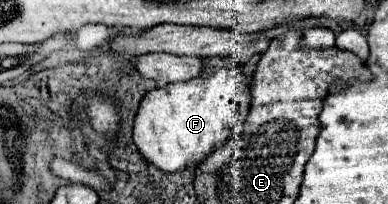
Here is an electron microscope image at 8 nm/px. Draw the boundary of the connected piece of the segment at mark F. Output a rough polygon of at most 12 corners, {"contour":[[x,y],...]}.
{"contour":[[208,57],[142,99],[134,143],[160,171],[242,133],[248,83]]}

